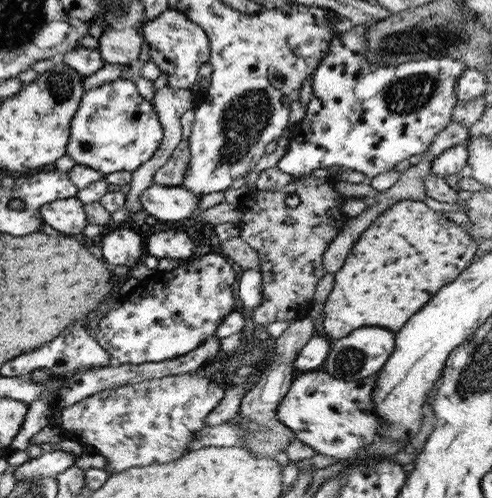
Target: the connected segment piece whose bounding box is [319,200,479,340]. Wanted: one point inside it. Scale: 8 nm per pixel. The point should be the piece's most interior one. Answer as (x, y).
(409, 251)

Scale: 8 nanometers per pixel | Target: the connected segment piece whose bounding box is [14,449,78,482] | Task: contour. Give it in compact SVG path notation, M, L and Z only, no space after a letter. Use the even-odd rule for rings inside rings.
M54 449L51 452L42 452L41 455L32 460L16 466L14 477L16 482L22 479L34 479L40 476L53 476L64 472L66 468L74 467L74 462L78 460L78 455Z

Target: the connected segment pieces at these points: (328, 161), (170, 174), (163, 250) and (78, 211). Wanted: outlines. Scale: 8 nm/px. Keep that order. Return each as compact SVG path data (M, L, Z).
M364 24L356 25L350 30L339 33L338 36L332 38L332 42L328 45L328 54L322 58L322 62L320 62L318 68L316 68L314 74L311 76L313 95L306 106L306 114L293 128L293 139L289 145L289 150L277 164L277 168L281 172L288 174L290 177L298 178L309 175L318 168L328 168L337 165L343 167L343 169L348 168L372 178L394 169L396 164L410 159L414 155L424 155L424 152L428 151L434 143L435 136L438 136L438 133L442 132L451 123L452 112L454 112L454 108L458 105L458 97L456 97L457 82L460 75L467 69L464 62L460 61L460 59L454 60L454 58L440 57L402 62L398 66L392 66L392 64L386 66L386 64L378 64L378 62L370 62L368 64L366 62L366 54L364 54L364 51L368 51L367 48L369 48L366 46L366 30L367 27Z
M184 139L174 150L168 161L154 174L153 183L161 186L181 186L191 158L191 144Z
M174 229L160 231L149 236L144 244L146 255L152 255L156 258L166 260L172 259L188 259L194 252L194 241L186 233L186 231L178 231Z
M76 197L55 200L42 206L40 213L43 223L62 235L81 235L87 225L83 203Z

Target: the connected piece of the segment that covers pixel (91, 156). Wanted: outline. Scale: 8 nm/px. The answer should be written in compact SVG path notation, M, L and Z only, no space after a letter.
M120 78L98 85L98 87L91 88L84 93L70 122L70 136L66 155L72 157L76 164L90 166L106 176L117 171L132 172L137 170L141 164L152 159L162 142L163 128L155 106L138 93L134 81Z

